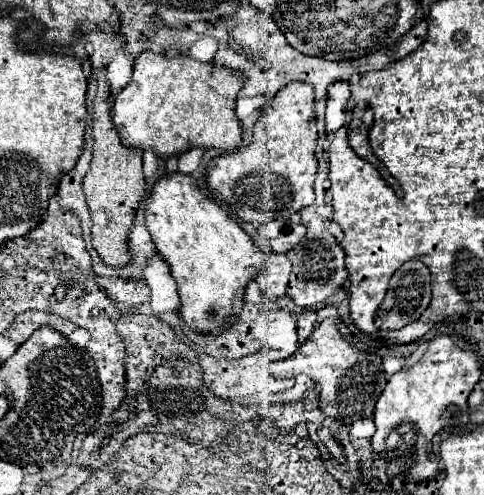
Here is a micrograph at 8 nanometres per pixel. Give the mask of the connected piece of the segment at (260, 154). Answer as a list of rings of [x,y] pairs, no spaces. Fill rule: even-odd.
[[[291,82],[283,86],[257,118],[251,144],[233,154],[215,158],[213,168],[209,166],[209,188],[217,192],[225,204],[237,208],[237,216],[243,222],[251,222],[259,228],[267,220],[287,220],[291,214],[313,204],[313,180],[317,172],[313,100],[311,84]]]

